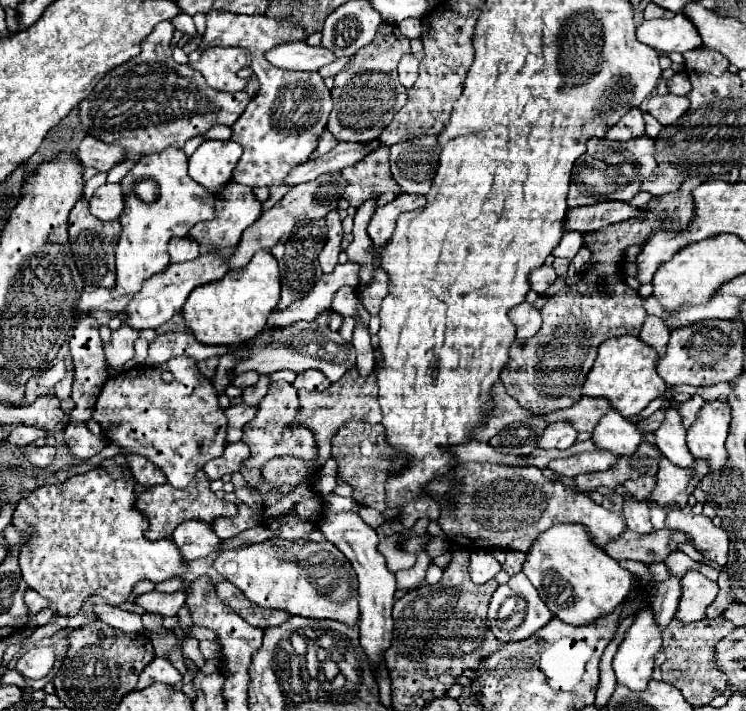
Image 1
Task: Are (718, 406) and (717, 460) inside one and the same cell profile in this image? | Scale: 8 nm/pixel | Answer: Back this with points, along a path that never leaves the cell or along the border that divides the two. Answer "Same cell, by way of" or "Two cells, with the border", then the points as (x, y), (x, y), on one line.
Same cell, by way of (721, 410)

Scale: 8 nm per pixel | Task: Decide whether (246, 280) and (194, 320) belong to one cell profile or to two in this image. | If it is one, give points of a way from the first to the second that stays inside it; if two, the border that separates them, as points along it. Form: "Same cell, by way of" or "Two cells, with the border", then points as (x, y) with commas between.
Same cell, by way of (245, 282), (206, 323)

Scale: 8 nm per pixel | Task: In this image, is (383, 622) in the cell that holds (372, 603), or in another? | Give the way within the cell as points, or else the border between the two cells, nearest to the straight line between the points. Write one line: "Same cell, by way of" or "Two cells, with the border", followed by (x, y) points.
Same cell, by way of (374, 613)

